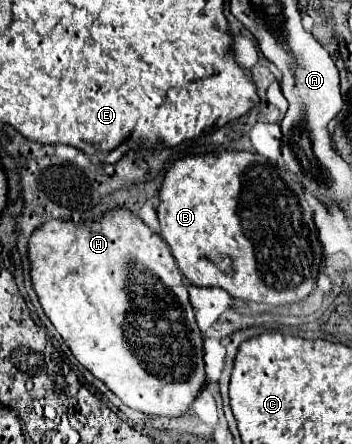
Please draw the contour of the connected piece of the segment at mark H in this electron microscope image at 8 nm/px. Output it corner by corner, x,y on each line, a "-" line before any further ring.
116,209
106,213
100,221
76,225
72,221
50,221
48,225
42,225
32,237
30,237
30,263
32,263
32,283
34,291
40,297
40,303
44,307
44,313
56,327
56,331
64,337
70,351
76,355
76,359
94,375
98,377
118,399
146,415
160,415
160,417
182,417
192,409
192,403
196,401
196,395
206,385
206,371
204,371
204,359
202,359
202,333
196,325
196,317
192,313
192,305
188,299
188,289
184,287
184,277
178,271
178,265
174,257
170,255
168,245
156,235
150,227
146,227
134,213
126,209

